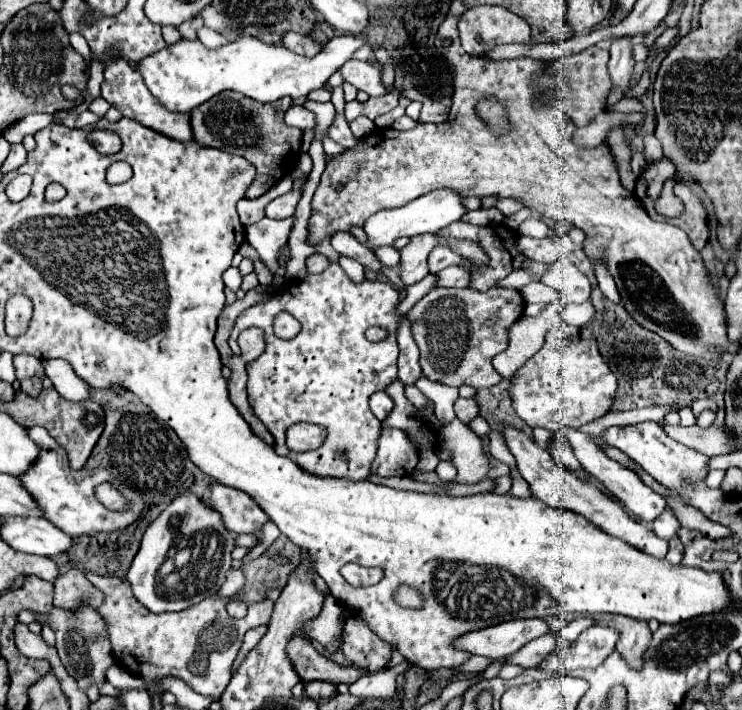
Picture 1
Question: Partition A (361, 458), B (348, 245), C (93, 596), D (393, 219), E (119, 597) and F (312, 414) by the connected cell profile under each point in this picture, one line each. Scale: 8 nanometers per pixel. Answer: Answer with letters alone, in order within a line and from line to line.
A F
B
C
D
E

